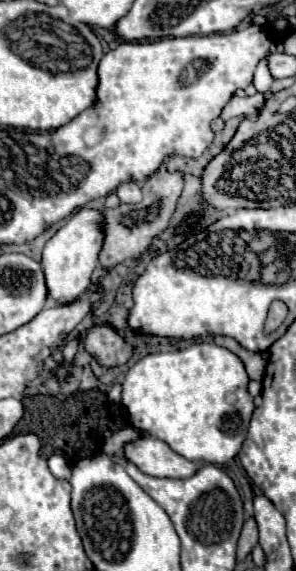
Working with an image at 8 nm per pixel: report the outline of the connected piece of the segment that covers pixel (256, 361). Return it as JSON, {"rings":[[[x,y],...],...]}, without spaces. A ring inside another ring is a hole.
{"rings":[[[217,336],[217,338],[213,338],[213,342],[215,342],[217,346],[223,346],[223,348],[227,348],[227,350],[231,350],[235,356],[239,356],[239,358],[243,360],[245,370],[247,370],[247,374],[249,374],[251,380],[257,380],[257,382],[263,380],[265,364],[267,364],[267,362],[261,358],[261,354],[245,350],[245,348],[239,346],[233,338],[227,338],[227,336]]]}

